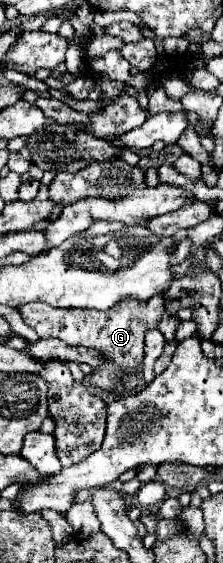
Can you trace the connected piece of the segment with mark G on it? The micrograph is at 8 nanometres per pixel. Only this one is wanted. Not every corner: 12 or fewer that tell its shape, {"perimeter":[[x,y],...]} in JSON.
{"perimeter":[[164,296],[108,312],[24,304],[40,338],[104,356],[90,384],[112,392],[144,360]]}

